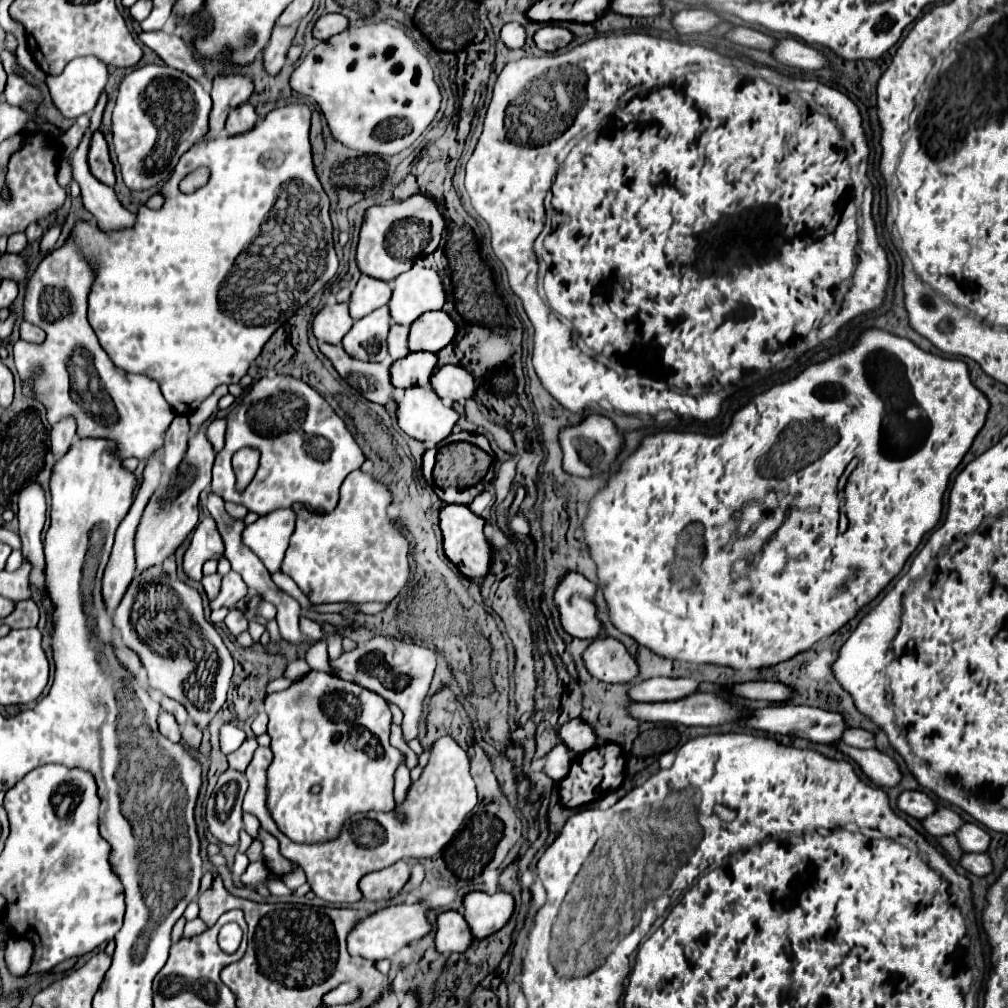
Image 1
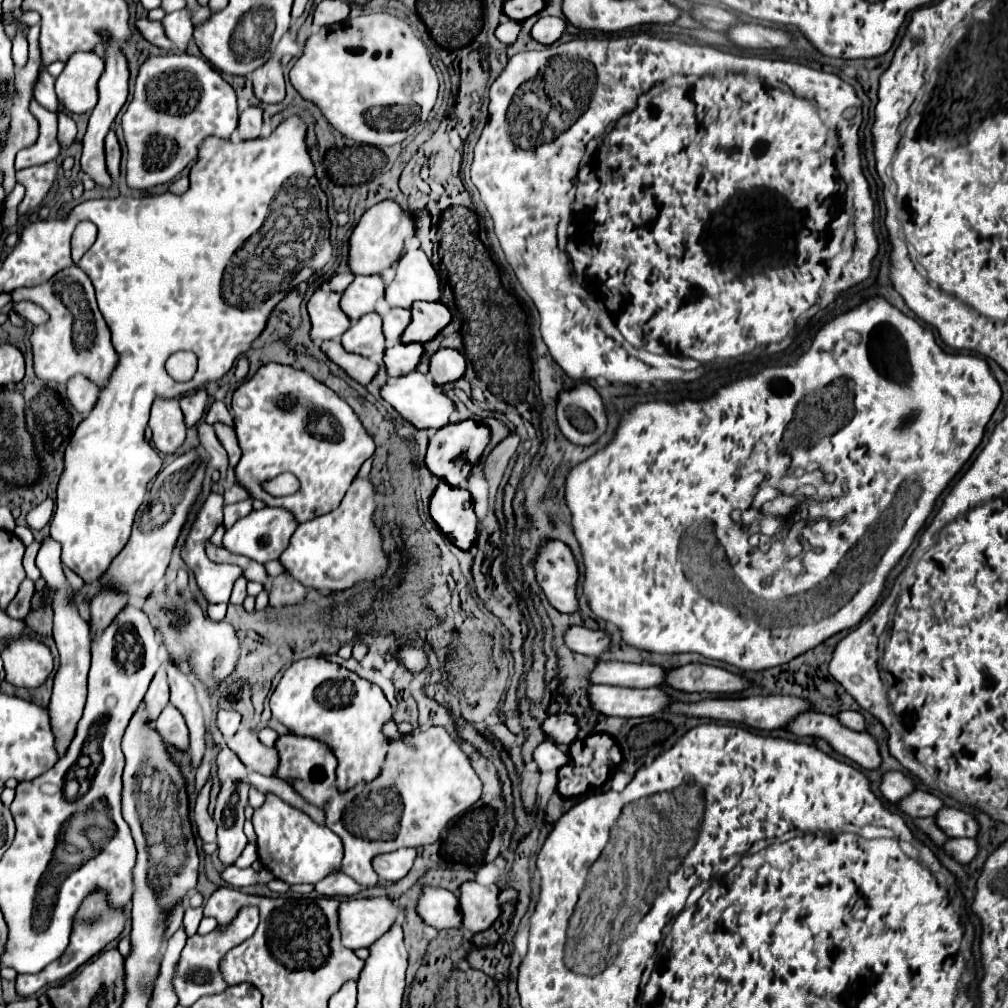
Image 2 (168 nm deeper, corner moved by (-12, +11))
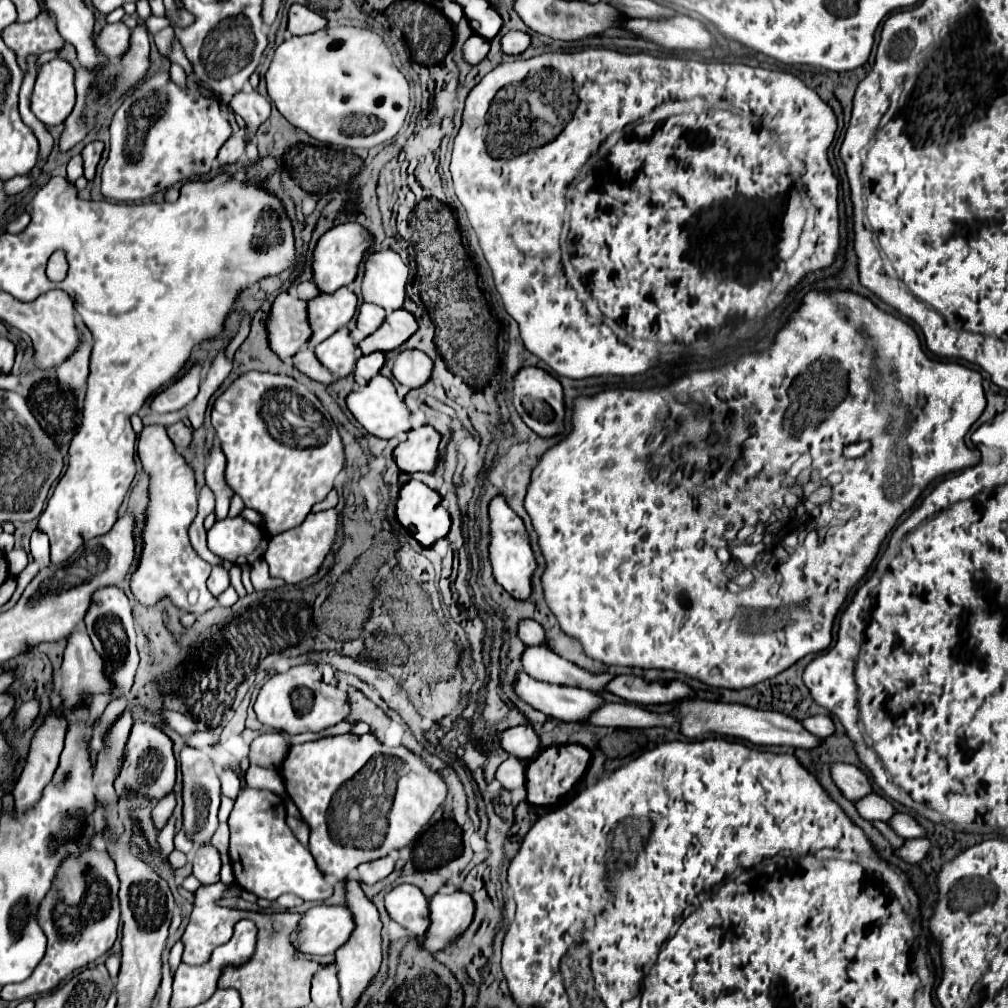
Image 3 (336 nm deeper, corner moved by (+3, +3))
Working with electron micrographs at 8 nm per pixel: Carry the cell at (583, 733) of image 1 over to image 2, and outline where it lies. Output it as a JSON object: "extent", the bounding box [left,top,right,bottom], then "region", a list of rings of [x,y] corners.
{"extent":[542,713,580,745],"region":[[[558,713],[542,723],[544,733],[560,745],[572,745],[578,739],[580,725],[572,713]]]}

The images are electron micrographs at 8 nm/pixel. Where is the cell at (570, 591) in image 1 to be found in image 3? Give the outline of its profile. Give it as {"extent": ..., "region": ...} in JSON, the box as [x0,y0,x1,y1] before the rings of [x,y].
{"extent":[489,495,535,599],"region":[[[495,495],[489,501],[489,561],[493,565],[495,581],[511,593],[515,599],[527,599],[531,593],[531,575],[535,571],[535,557],[529,547],[529,535],[521,517],[509,509],[503,495]]]}

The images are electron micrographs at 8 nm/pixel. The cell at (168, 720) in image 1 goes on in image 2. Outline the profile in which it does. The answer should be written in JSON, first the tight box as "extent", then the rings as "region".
{"extent":[156,705,188,749],"region":[[[174,705],[164,707],[164,711],[156,719],[156,729],[164,737],[164,741],[168,741],[168,745],[174,745],[178,749],[188,747],[188,727],[182,713]]]}

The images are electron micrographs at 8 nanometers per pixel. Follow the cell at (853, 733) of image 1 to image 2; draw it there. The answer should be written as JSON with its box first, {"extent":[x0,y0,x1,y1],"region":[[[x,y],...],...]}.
{"extent":[838,711,866,731],"region":[[[842,711],[842,713],[838,713],[838,719],[844,727],[848,727],[852,731],[866,731],[866,721],[864,721],[862,713],[858,713],[858,711]]]}

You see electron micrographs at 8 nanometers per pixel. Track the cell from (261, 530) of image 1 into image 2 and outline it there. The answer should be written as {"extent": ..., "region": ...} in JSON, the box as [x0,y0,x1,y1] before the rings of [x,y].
{"extent":[224,507,298,563],"region":[[[264,507],[260,511],[252,511],[244,519],[236,521],[236,525],[232,529],[228,529],[224,535],[224,547],[232,553],[246,555],[258,563],[268,563],[282,555],[282,551],[288,547],[290,537],[296,531],[296,527],[298,527],[298,521],[288,509]]]}

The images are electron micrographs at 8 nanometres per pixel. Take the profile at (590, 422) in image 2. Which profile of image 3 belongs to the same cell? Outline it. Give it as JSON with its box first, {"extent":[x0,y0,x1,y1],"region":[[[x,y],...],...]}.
{"extent":[511,367,563,437],"region":[[[521,367],[513,377],[513,393],[511,401],[519,417],[525,421],[529,429],[533,429],[541,437],[551,437],[563,429],[563,389],[561,383],[539,367]]]}

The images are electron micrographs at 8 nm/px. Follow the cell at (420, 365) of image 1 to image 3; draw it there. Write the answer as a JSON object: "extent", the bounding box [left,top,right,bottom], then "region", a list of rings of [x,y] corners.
{"extent":[353,351,385,385],"region":[[[375,351],[371,355],[359,357],[357,363],[355,363],[355,369],[353,369],[355,383],[357,385],[365,385],[365,381],[369,381],[369,377],[375,377],[379,373],[379,369],[383,367],[383,363],[385,363],[385,357],[379,351]]]}

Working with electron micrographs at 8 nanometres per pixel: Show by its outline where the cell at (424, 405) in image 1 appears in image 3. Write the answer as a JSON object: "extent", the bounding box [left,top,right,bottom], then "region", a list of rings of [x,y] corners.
{"extent":[347,375,411,439],"region":[[[375,375],[365,387],[359,387],[357,391],[349,393],[347,399],[347,409],[351,411],[351,415],[357,419],[357,423],[371,435],[379,437],[379,439],[391,439],[399,433],[405,433],[411,429],[409,425],[409,411],[403,403],[403,399],[397,395],[393,383],[383,377],[383,375]]]}

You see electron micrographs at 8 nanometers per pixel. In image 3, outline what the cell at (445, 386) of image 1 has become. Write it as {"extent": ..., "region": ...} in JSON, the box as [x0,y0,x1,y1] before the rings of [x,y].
{"extent":[393,351,433,389],"region":[[[401,351],[393,363],[393,377],[407,385],[409,389],[417,389],[431,379],[433,361],[423,351]]]}

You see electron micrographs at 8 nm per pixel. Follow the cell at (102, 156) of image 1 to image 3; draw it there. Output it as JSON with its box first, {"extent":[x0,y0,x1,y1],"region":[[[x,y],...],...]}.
{"extent":[83,141,103,181],"region":[[[93,141],[89,145],[85,145],[83,149],[83,161],[85,161],[85,179],[91,181],[95,177],[95,169],[97,169],[97,163],[101,159],[101,153],[103,153],[103,143],[101,141]]]}

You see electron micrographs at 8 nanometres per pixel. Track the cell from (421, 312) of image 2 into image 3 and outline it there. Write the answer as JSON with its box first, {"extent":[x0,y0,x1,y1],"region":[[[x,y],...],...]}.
{"extent":[359,309,415,355],"region":[[[397,309],[385,317],[377,331],[373,331],[359,343],[359,349],[363,351],[363,355],[369,355],[373,351],[393,351],[401,343],[405,343],[415,331],[415,317],[405,309]]]}

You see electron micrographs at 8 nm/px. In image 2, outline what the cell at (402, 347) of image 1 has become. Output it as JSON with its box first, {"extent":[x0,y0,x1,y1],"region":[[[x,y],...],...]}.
{"extent":[384,309,412,345],"region":[[[392,309],[390,313],[386,313],[384,317],[384,337],[386,337],[386,345],[396,345],[402,341],[402,333],[406,331],[406,327],[412,321],[411,309]]]}

